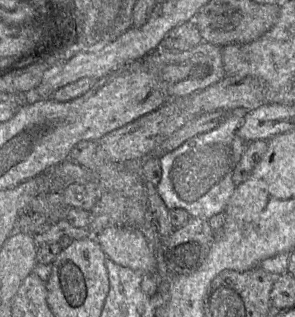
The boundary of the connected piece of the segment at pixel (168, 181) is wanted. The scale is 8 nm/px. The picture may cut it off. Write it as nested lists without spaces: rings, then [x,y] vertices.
[[[245,110],[227,112],[225,119],[215,129],[186,140],[173,151],[160,157],[162,177],[155,187],[169,210],[181,208],[185,209],[191,217],[209,220],[226,209],[236,188],[232,179],[233,172],[249,143],[238,136],[238,130],[244,122]]]

